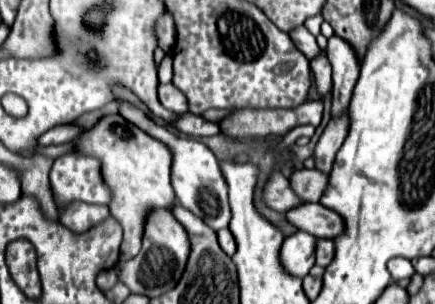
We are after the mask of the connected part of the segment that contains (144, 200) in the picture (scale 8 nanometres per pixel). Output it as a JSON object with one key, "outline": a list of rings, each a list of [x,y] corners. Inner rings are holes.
{"outline":[[[119,114],[105,116],[93,128],[83,132],[77,140],[77,150],[101,160],[103,178],[113,192],[109,210],[113,218],[123,226],[121,260],[137,256],[141,250],[141,238],[149,212],[157,208],[171,210],[177,204],[171,186],[171,162],[173,162],[171,150],[163,142],[155,140],[153,136],[149,136],[135,124],[127,122]]]}

